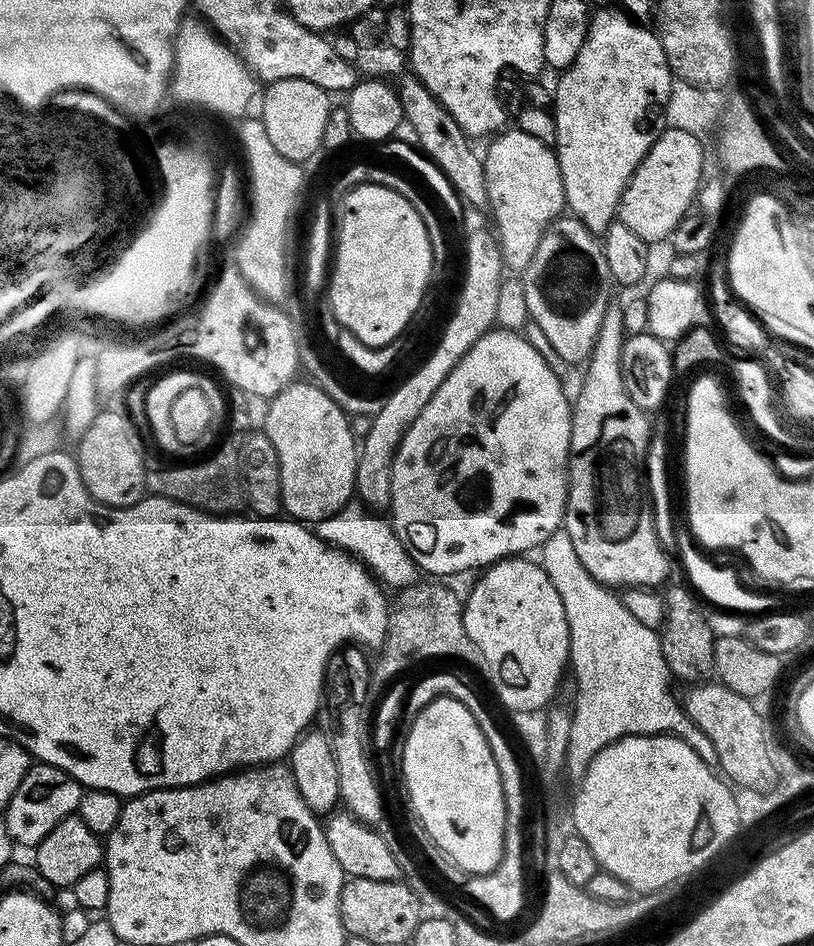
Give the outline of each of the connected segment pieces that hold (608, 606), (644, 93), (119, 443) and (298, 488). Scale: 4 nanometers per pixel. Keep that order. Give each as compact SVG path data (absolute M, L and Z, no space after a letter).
M563 530L550 534L539 549L538 562L546 570L550 582L558 590L562 598L562 606L566 610L568 623L568 654L570 672L577 680L577 698L574 706L573 721L570 729L569 746L566 749L565 765L567 775L573 778L583 776L590 762L607 744L612 744L624 736L662 736L671 734L686 742L706 762L706 766L719 769L718 754L710 738L698 730L698 726L684 713L678 696L672 693L673 681L666 666L666 658L662 658L662 646L657 629L642 626L630 610L626 610L623 599L606 584L599 584L582 566L578 554L572 549L570 534Z
M615 7L600 8L591 13L588 21L588 33L582 42L582 50L578 50L578 58L569 68L563 69L559 73L560 81L556 84L556 108L554 115L556 120L557 138L554 145L556 161L560 163L560 173L562 174L562 186L564 187L564 202L567 211L581 220L584 225L594 234L603 234L605 230L614 223L620 211L620 199L634 174L636 167L642 162L642 158L654 146L654 142L664 131L664 111L667 110L667 99L670 98L670 90L673 82L672 68L668 65L666 50L662 50L660 37L656 35L651 27L643 28L643 23L637 22L627 12Z
M100 410L97 413L93 424L78 442L77 448L80 449L74 452L74 459L80 467L80 477L86 490L99 504L107 504L110 508L128 508L144 499L144 444L145 441L123 411Z
M315 382L287 384L278 395L269 399L269 414L262 429L278 454L278 466L282 474L283 511L291 519L301 522L315 522L330 518L353 499L356 490L356 458L358 440L352 437L348 425L349 413L333 402Z

